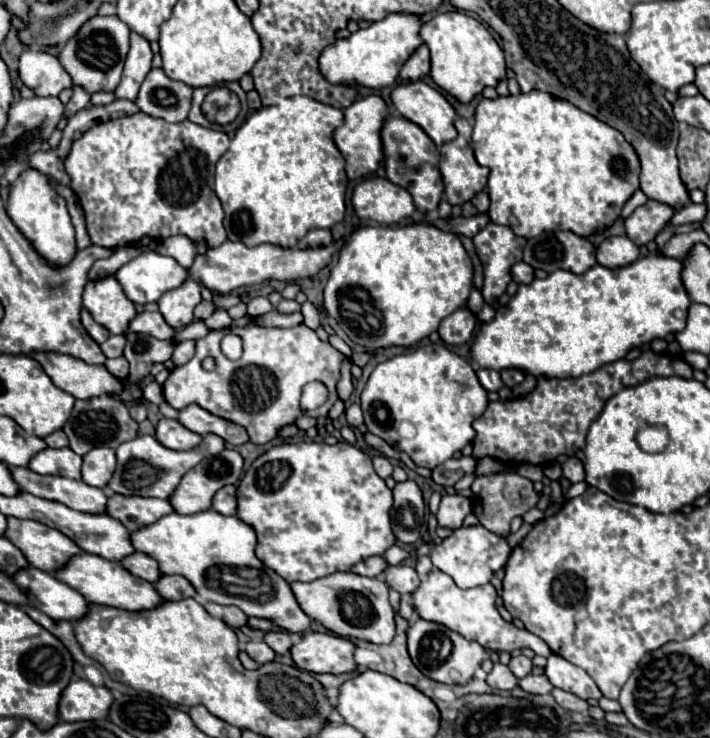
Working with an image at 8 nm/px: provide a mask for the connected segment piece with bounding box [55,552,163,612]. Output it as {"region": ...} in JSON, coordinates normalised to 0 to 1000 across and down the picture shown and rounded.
{"region":[[[111,751],[100,756],[100,762],[92,767],[92,772],[77,775],[77,780],[114,802],[125,816],[142,818],[142,821],[159,821],[182,829],[199,829],[199,827],[215,827],[224,818],[230,818],[227,805],[213,789],[201,789],[199,783],[190,783],[179,770],[173,770],[168,762],[156,762],[148,756],[139,756],[134,751]]]}

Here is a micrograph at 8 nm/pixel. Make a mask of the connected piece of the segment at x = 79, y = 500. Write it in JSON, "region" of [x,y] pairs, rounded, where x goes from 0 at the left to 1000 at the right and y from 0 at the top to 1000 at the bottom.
{"region":[[[13,634],[13,637],[18,640],[21,653],[46,672],[77,678],[123,696],[151,694],[151,669],[142,661],[89,645],[58,645],[44,640],[41,634]]]}

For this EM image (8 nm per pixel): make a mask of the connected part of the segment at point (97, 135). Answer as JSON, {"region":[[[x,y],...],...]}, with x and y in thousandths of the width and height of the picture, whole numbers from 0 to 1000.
{"region":[[[193,152],[134,168],[111,190],[103,192],[92,217],[92,230],[100,238],[100,255],[120,287],[123,314],[128,328],[148,336],[187,333],[201,322],[227,328],[238,320],[263,320],[275,331],[289,328],[292,336],[306,336],[320,325],[314,309],[314,282],[303,263],[303,222],[320,206],[323,184],[297,173],[272,168],[269,163],[238,168],[227,160]]]}

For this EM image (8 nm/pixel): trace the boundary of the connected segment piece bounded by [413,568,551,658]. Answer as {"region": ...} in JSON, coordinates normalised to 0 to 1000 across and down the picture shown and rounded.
{"region":[[[610,770],[607,778],[601,780],[601,786],[593,789],[590,797],[582,802],[582,810],[585,810],[593,837],[618,843],[618,846],[630,848],[632,854],[646,856],[658,867],[675,870],[680,878],[689,878],[697,883],[723,883],[723,881],[734,881],[734,878],[748,878],[759,889],[768,889],[768,892],[776,889],[773,875],[759,862],[748,859],[739,851],[728,851],[723,843],[714,843],[703,832],[700,818],[697,818],[700,799],[694,797],[694,791],[672,794],[663,799],[649,799],[635,783],[630,783],[630,778]]]}

